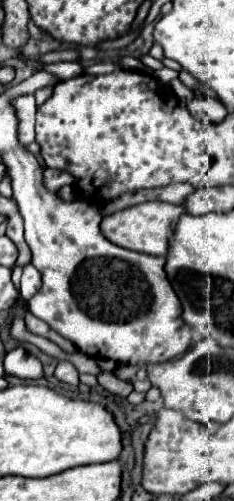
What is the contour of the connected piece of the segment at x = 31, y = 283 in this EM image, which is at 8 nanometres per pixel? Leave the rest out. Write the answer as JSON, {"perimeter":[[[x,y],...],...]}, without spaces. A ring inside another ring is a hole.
{"perimeter":[[[24,266],[24,272],[22,272],[22,286],[20,286],[20,292],[22,292],[22,298],[24,300],[30,300],[42,286],[42,274],[32,266]]]}

